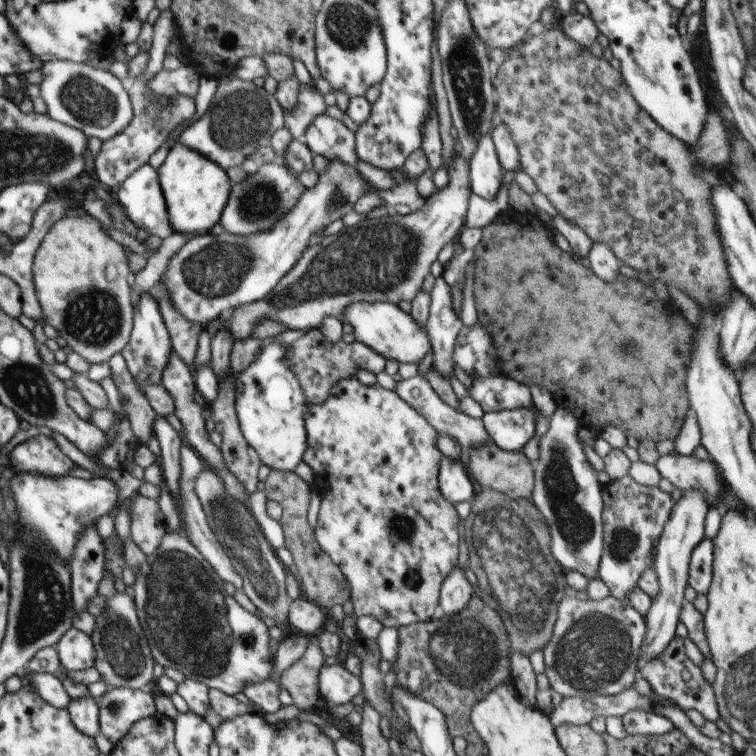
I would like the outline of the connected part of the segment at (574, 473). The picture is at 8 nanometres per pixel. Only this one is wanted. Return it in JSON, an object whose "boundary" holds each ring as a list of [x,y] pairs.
{"boundary":[[[557,408],[549,419],[549,429],[539,442],[540,459],[531,461],[535,468],[535,485],[530,499],[545,518],[551,534],[551,551],[554,558],[567,571],[581,572],[588,580],[599,578],[599,564],[603,555],[603,484],[598,481],[598,472],[588,461],[583,442],[578,437],[579,420],[566,409]]]}

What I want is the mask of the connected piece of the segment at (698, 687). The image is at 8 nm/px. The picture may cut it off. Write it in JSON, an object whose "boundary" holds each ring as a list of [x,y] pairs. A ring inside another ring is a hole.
{"boundary":[[[674,637],[663,654],[657,659],[640,662],[639,671],[652,686],[653,692],[673,700],[678,708],[687,711],[696,709],[707,721],[721,719],[713,686],[704,679],[700,667],[685,653],[684,638]]]}

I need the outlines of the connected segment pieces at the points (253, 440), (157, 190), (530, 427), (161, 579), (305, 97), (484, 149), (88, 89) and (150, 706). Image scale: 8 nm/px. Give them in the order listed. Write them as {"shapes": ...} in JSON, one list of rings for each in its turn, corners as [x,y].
{"shapes":[[[[277,342],[266,344],[258,354],[256,361],[243,373],[236,375],[235,380],[235,411],[239,427],[247,440],[247,444],[256,450],[262,464],[278,471],[294,471],[303,462],[306,453],[307,432],[305,429],[304,410],[307,402],[296,375],[287,365],[287,350]]],[[[149,164],[133,172],[122,184],[118,199],[136,227],[160,238],[175,232],[169,221],[157,171]]],[[[531,408],[492,411],[484,413],[482,420],[494,444],[505,451],[522,450],[537,427],[537,416]]],[[[168,531],[154,554],[144,564],[135,567],[136,583],[129,591],[135,600],[141,628],[146,635],[153,659],[164,669],[174,668],[186,679],[200,681],[209,689],[218,689],[228,696],[242,692],[246,685],[270,680],[274,672],[272,648],[268,627],[260,617],[244,609],[224,589],[224,581],[209,561],[184,534]]],[[[314,84],[301,85],[299,92],[299,106],[296,105],[291,111],[285,111],[284,124],[293,134],[293,138],[301,140],[308,127],[327,110],[324,97],[314,87]]],[[[490,133],[479,140],[476,152],[469,160],[468,169],[471,192],[489,201],[496,198],[504,182],[504,171]]],[[[69,60],[44,62],[41,69],[44,76],[39,84],[41,96],[47,104],[46,114],[54,120],[104,142],[121,133],[134,118],[129,94],[113,72]]],[[[126,687],[108,688],[96,700],[99,706],[100,733],[114,745],[125,738],[134,723],[158,716],[159,713],[156,695],[151,689],[139,691]]]]}

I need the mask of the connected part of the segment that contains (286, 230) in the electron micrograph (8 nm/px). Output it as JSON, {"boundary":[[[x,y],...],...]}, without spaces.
{"boundary":[[[340,161],[329,163],[328,170],[319,174],[318,183],[313,188],[304,189],[296,204],[267,231],[251,235],[228,232],[214,235],[210,232],[186,242],[170,260],[168,270],[160,280],[169,288],[173,305],[191,321],[207,327],[209,323],[224,317],[236,307],[266,298],[280,279],[295,267],[306,248],[311,246],[315,239],[319,239],[319,233],[334,220],[340,220],[352,212],[359,198],[368,191],[368,182],[361,178],[361,174],[353,166]]]}

